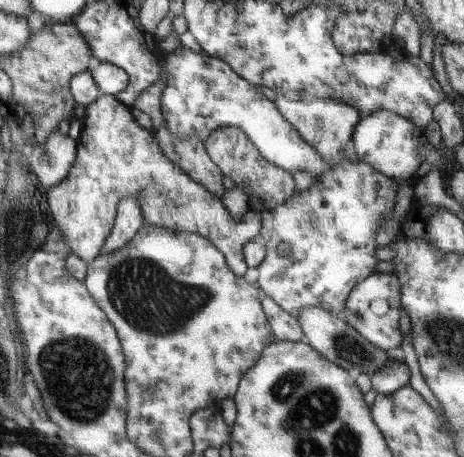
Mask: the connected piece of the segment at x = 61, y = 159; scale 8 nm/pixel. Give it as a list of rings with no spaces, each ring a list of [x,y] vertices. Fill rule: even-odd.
[[[59,129],[44,144],[32,146],[26,161],[39,182],[49,189],[65,180],[76,159],[76,139],[62,134]]]

